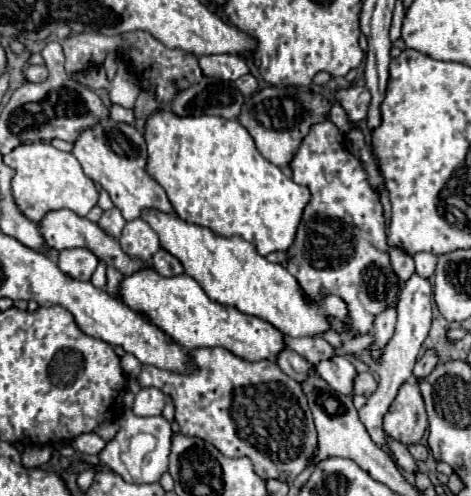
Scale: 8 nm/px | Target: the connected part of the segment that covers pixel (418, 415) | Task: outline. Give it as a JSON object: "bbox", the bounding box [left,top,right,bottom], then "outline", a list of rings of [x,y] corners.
{"bbox":[384,382,428,446],"outline":[[[406,382],[392,402],[388,414],[384,416],[384,432],[390,438],[410,446],[420,442],[426,428],[428,416],[420,388],[414,382]]]}

